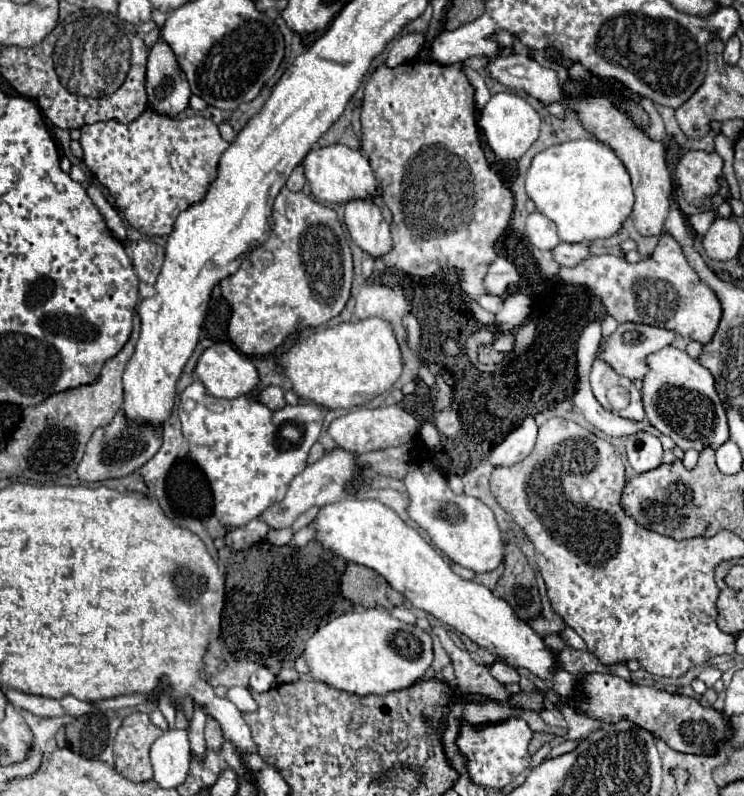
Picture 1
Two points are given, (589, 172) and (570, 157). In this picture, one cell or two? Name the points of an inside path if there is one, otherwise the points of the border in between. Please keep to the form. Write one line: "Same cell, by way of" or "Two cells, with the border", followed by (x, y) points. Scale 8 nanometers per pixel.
Same cell, by way of (582, 161)

